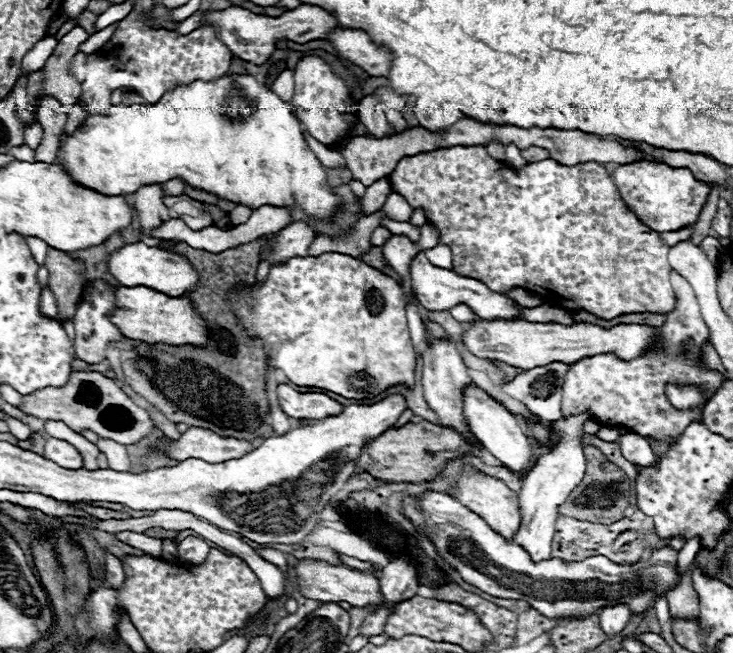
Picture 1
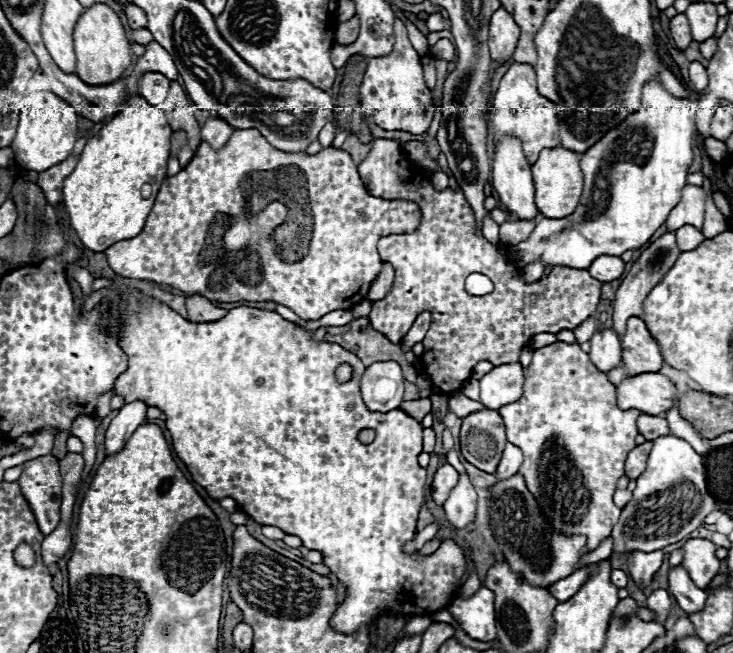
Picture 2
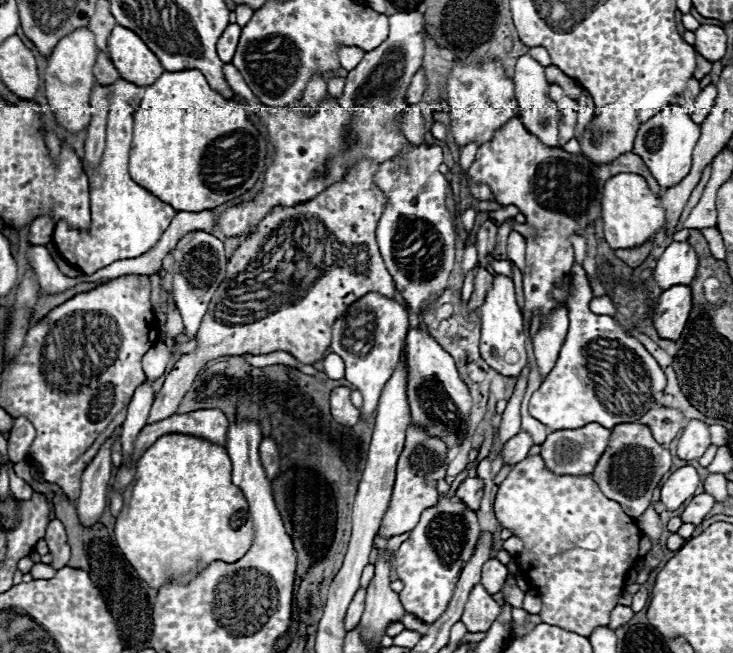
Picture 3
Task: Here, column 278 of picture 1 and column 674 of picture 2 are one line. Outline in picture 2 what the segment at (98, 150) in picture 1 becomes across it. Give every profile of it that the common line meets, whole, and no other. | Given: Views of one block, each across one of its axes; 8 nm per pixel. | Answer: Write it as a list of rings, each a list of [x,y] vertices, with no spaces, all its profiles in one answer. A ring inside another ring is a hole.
[[[646,82],[642,88],[640,106],[614,130],[610,130],[600,142],[580,156],[580,170],[584,176],[584,192],[576,212],[564,218],[542,218],[526,240],[510,246],[512,258],[518,268],[524,268],[536,260],[544,266],[566,266],[586,270],[596,256],[622,256],[626,250],[638,250],[652,234],[666,222],[670,210],[680,202],[680,192],[686,184],[688,168],[694,158],[694,132],[696,132],[696,108],[690,100],[678,100],[666,92],[658,82]]]

